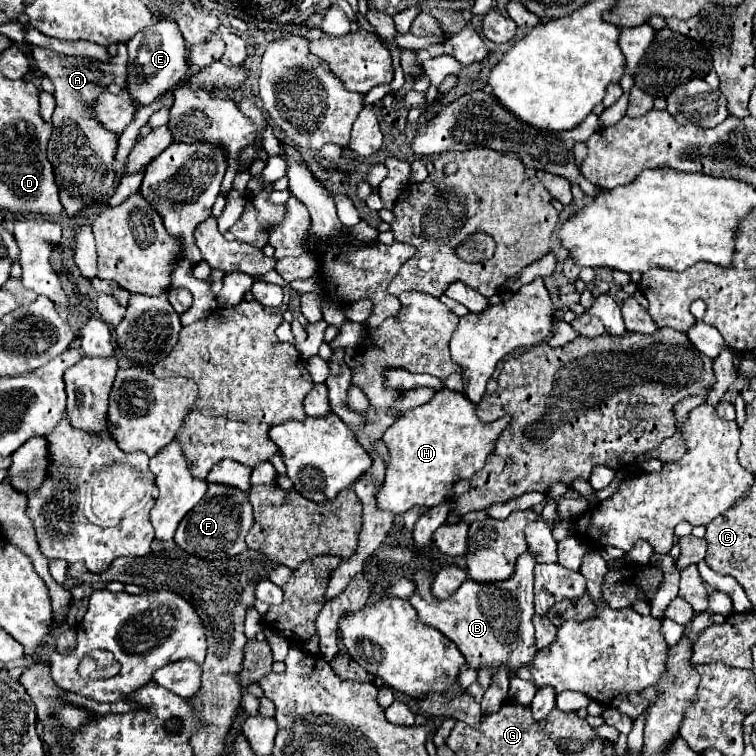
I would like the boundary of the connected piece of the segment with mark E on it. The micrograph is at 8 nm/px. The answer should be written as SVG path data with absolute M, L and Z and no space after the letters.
M157 20L151 28L135 34L129 42L129 70L127 70L127 90L131 98L139 104L151 104L163 92L171 90L187 72L187 42L175 26L175 20Z

